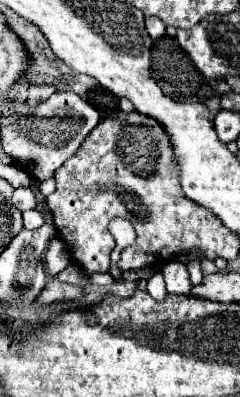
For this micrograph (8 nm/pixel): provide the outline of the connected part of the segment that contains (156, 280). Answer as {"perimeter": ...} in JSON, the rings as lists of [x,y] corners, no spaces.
{"perimeter":[[[153,273],[153,275],[149,277],[149,281],[147,281],[147,293],[149,293],[153,299],[157,299],[157,301],[165,299],[167,291],[165,291],[163,273]]]}

